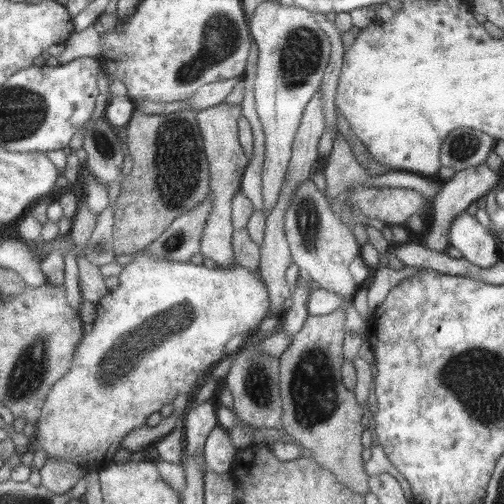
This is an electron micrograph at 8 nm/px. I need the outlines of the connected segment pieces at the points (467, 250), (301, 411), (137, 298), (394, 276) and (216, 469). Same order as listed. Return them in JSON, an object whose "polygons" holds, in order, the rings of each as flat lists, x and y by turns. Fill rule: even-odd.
{"polygons":[[[462,211,452,221,449,241,462,252,464,260,479,268,490,268,501,259,491,232,468,211]],[[342,307,325,315,308,315,304,326,291,338,290,344,279,356,281,395,283,398,282,432,291,434,304,448,311,450,313,460,336,476,338,482,348,486,354,494,366,495,369,490,369,475,364,470,362,451,366,441,366,408,357,403,356,395,343,383,343,340,345,337,345,312]],[[146,250,135,253,133,258,134,260,119,274,118,288,115,291,110,291,95,304,98,314,93,324,93,331,82,337,68,372,53,384,44,401,33,438,40,441,38,448,47,452,48,460,66,460,66,462,78,465,78,468,97,470,98,472,109,468,114,462,114,453,122,449,120,443,124,436,132,430,144,426,147,417,153,412,169,407,178,394,190,395,197,380,204,377,213,364,220,362,227,355,224,346,228,340,232,340,238,334,243,336,254,334,258,324,269,316,269,292,258,269,250,270,250,268,239,265,230,268,219,265,218,268,206,268,204,265,198,266,192,262,156,260,156,257]],[[379,262,378,267,372,274,370,286,367,287,367,303,369,312,374,313,388,296,388,293,399,282,407,279,411,274,417,273,420,268,405,267,402,270,394,270,389,267,383,267]],[[217,424,205,440,203,456,208,468,216,474,230,472,235,464,237,452,230,430]]]}

